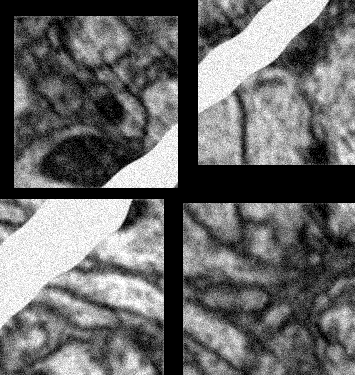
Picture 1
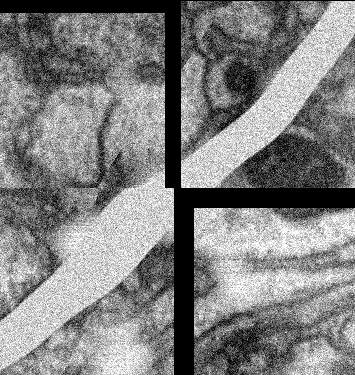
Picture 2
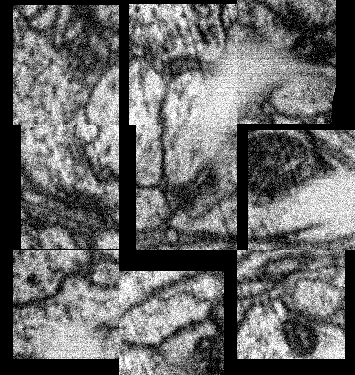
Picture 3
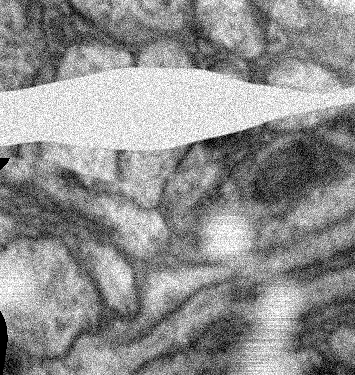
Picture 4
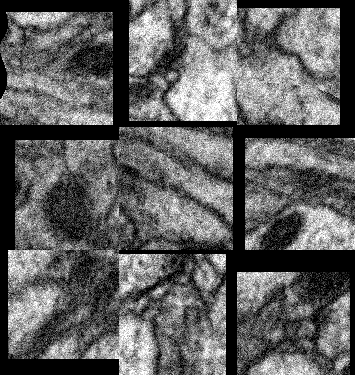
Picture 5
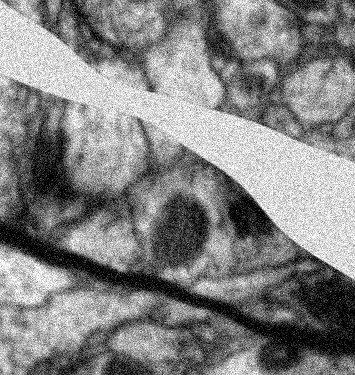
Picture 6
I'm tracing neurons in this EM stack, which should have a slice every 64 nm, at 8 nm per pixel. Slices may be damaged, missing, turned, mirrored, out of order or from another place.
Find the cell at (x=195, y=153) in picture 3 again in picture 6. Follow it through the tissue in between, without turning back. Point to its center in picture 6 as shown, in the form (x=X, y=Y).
(x=182, y=87)

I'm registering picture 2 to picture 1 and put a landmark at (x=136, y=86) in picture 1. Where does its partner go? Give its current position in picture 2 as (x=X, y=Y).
(x=208, y=55)

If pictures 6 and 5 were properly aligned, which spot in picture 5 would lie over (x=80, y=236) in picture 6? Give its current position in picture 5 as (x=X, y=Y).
(x=43, y=296)

